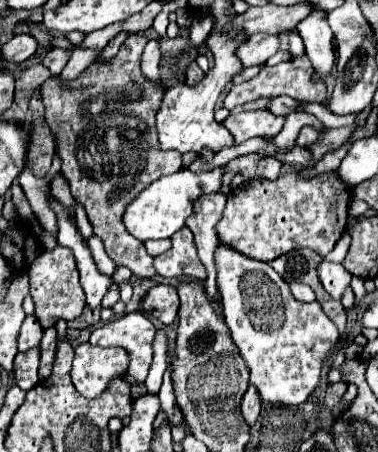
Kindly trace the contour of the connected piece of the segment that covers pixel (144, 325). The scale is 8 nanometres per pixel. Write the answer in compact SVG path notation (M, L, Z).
M126 313L122 319L104 323L92 331L90 343L100 347L122 347L128 351L128 383L144 383L154 357L156 327L142 313Z

